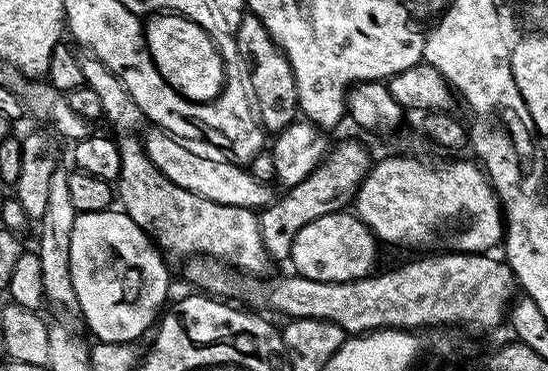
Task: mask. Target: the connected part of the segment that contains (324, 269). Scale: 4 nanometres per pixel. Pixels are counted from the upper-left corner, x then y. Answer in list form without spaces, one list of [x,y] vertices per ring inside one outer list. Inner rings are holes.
[[[350,211],[329,213],[320,219],[312,219],[296,235],[292,243],[289,264],[300,277],[313,281],[355,281],[375,272],[380,241],[375,233],[357,215]]]

